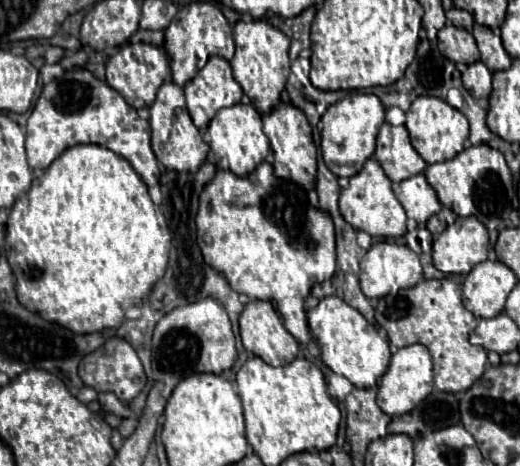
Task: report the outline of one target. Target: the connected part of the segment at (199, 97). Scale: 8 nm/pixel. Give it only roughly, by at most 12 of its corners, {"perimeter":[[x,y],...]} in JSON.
{"perimeter":[[211,57],[183,89],[199,131],[243,97],[229,61]]}

